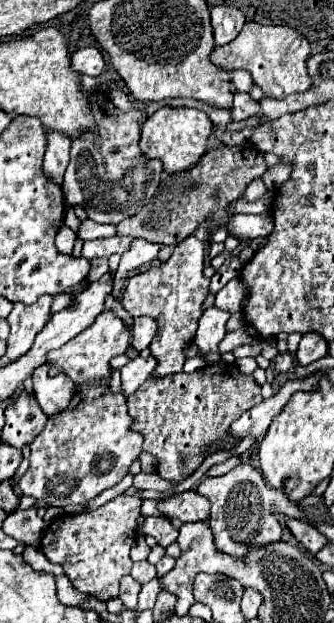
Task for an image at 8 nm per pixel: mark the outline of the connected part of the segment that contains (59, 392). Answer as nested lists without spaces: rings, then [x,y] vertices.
[[[49,364],[43,368],[37,368],[33,372],[33,390],[39,406],[47,416],[53,416],[61,410],[65,410],[73,398],[75,386],[71,378],[65,376],[65,372],[59,372],[57,376],[49,376]]]

